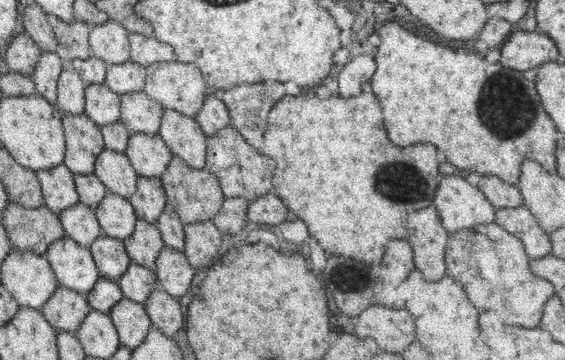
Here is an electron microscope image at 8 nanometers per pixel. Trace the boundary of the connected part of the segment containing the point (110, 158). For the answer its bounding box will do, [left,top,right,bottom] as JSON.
[95,148,137,198]

